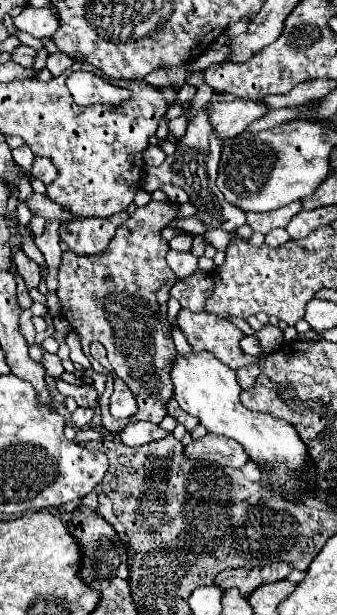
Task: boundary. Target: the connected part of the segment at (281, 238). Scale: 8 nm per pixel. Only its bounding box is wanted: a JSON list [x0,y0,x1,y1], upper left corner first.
[266,228,290,248]

